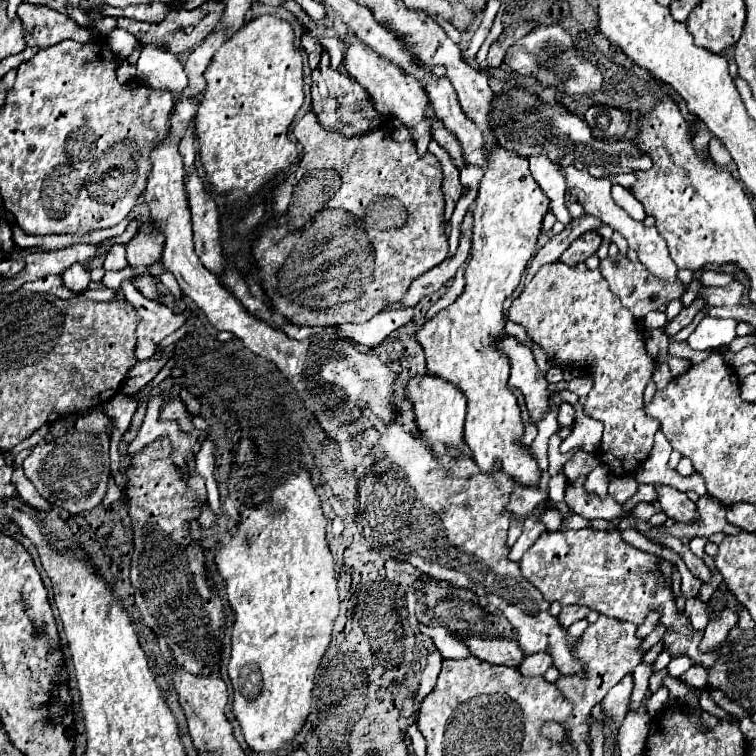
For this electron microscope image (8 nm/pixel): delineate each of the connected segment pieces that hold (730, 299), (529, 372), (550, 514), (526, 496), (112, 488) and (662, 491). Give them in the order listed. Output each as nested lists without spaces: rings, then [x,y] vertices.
[[[733,281],[733,283],[725,285],[725,287],[701,287],[699,295],[703,295],[709,305],[731,307],[731,305],[741,303],[743,285],[739,281]]]
[[[509,333],[495,339],[495,349],[507,355],[511,365],[509,387],[519,389],[523,393],[527,411],[537,423],[547,413],[547,379],[541,375],[531,349]]]
[[[547,507],[543,513],[541,513],[541,521],[545,523],[547,531],[549,533],[557,533],[561,523],[563,523],[563,515],[561,511],[555,511],[555,507]]]
[[[515,485],[513,493],[511,493],[511,501],[507,505],[507,511],[511,511],[517,517],[527,515],[545,497],[547,497],[547,493],[541,491],[541,489],[531,489],[531,487],[525,487],[525,485]]]
[[[113,475],[109,477],[109,483],[107,483],[107,493],[105,493],[105,499],[103,499],[103,507],[109,507],[113,501],[117,501],[121,497],[121,489],[117,487]]]
[[[657,485],[657,495],[661,501],[661,509],[663,509],[663,513],[667,513],[667,517],[671,517],[679,523],[699,521],[697,505],[693,501],[689,501],[685,493],[681,493],[673,487],[667,487],[667,485]]]

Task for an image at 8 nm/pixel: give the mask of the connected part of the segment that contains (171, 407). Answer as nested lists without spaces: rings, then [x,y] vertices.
[[[169,399],[163,407],[161,407],[161,415],[159,419],[173,419],[179,423],[179,427],[183,431],[191,431],[193,425],[191,425],[191,417],[185,409],[185,403],[181,399]]]

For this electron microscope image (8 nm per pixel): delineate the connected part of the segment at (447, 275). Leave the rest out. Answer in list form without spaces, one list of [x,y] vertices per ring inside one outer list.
[[[465,215],[463,223],[461,223],[461,237],[459,237],[459,247],[457,247],[455,255],[447,257],[435,269],[431,269],[423,277],[415,279],[413,285],[409,287],[407,295],[403,297],[403,301],[399,301],[391,307],[415,307],[423,297],[439,291],[449,279],[453,279],[457,269],[467,261],[469,249],[471,249],[471,215]]]

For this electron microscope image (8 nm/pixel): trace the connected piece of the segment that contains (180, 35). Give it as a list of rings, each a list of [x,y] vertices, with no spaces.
[[[211,1],[209,5],[201,5],[197,9],[171,9],[169,15],[161,21],[161,23],[141,23],[141,21],[133,21],[133,19],[125,19],[125,17],[119,17],[117,19],[117,27],[121,29],[127,29],[129,33],[133,33],[141,43],[145,45],[161,45],[165,51],[169,53],[183,53],[183,51],[189,51],[193,49],[199,41],[203,41],[215,27],[215,23],[219,21],[221,17],[221,11],[223,11],[223,5],[217,1]]]

